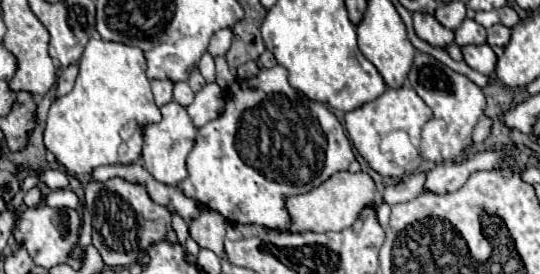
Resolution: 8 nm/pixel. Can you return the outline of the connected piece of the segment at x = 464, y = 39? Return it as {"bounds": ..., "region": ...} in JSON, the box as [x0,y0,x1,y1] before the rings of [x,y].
{"bounds":[456,19,486,47],"region":[[[466,19],[456,31],[456,45],[466,47],[466,45],[482,45],[482,43],[486,43],[486,29],[476,21]]]}

